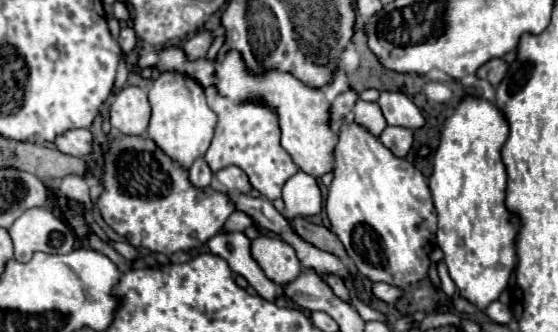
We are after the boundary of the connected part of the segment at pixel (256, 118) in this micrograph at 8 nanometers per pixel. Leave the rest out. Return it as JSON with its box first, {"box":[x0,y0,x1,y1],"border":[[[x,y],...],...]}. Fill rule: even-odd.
{"box":[204,86,298,200],"border":[[[216,86],[206,88],[206,100],[208,106],[218,114],[212,144],[204,154],[210,170],[216,174],[222,168],[238,166],[248,174],[252,188],[256,188],[262,196],[268,200],[280,198],[284,182],[298,172],[298,166],[280,146],[280,126],[276,122],[276,114],[272,114],[268,106],[260,106],[260,102],[232,102],[230,98],[220,96]]]}

